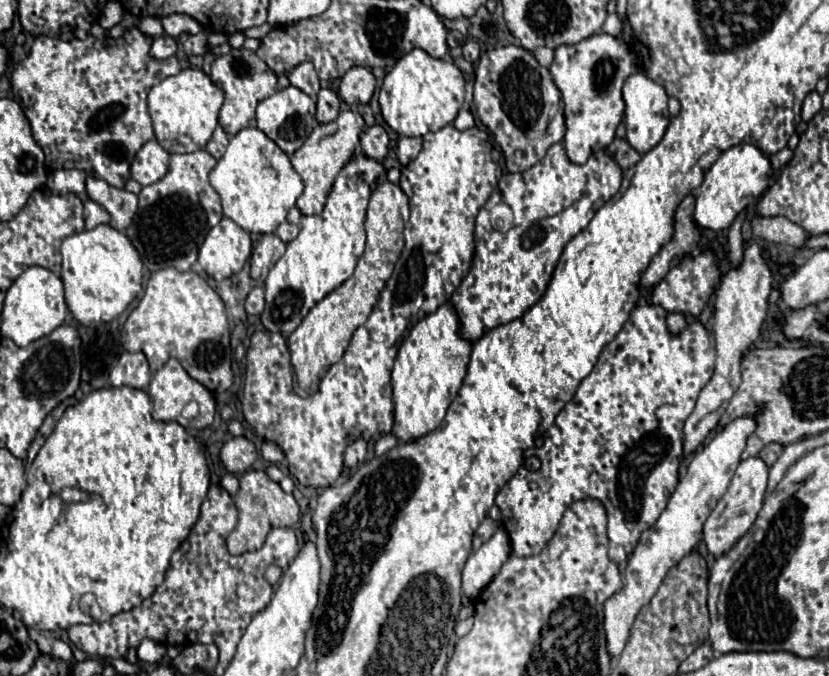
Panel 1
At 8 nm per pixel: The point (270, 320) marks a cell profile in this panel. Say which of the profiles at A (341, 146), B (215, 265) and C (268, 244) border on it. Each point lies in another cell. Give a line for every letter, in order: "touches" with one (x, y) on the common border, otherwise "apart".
A: touches (331, 188)
B: apart
C: touches (275, 263)

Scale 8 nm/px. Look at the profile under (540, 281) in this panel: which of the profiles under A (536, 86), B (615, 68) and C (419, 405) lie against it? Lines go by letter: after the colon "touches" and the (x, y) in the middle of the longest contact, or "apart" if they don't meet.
A: touches (535, 163)
B: touches (573, 161)
C: touches (459, 322)

